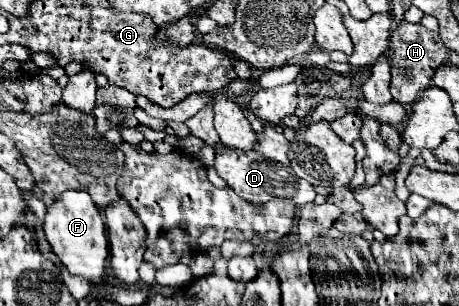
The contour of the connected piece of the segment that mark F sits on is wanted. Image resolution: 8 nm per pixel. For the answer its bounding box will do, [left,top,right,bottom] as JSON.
[42,191,108,283]

